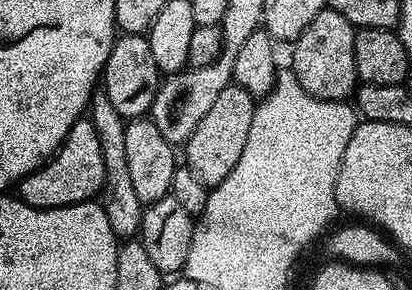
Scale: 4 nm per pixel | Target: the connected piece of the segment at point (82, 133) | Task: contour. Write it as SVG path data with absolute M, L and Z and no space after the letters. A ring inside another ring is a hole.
M82 118L71 126L65 141L45 164L20 180L19 199L27 206L36 208L62 208L93 200L104 186L103 149L99 147L99 134L95 134L91 121Z

